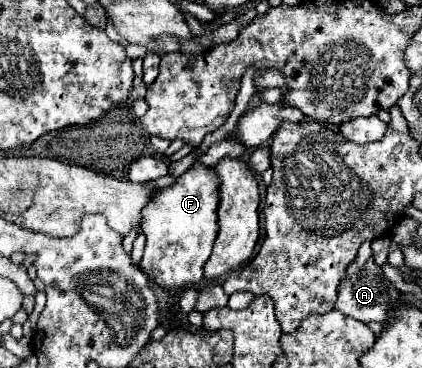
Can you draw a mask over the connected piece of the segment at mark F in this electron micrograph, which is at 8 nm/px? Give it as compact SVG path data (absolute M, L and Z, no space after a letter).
M194 163L176 183L152 195L142 209L142 233L146 235L146 249L140 267L154 283L166 289L194 287L204 277L204 263L210 257L218 233L216 209L220 203L220 181L214 169Z

